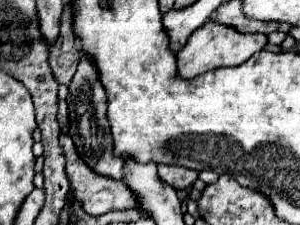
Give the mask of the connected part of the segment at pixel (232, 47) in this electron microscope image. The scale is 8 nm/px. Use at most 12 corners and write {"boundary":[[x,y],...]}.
{"boundary":[[206,21],[182,51],[180,77],[236,67],[266,45],[262,33],[240,33]]}

